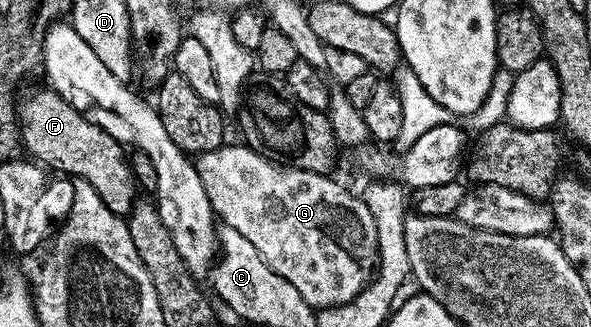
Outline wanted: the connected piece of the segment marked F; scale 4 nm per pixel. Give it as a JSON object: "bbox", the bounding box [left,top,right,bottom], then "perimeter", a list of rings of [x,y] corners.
{"bbox":[16,87,136,218],"perimeter":[[[43,87],[43,89],[30,89],[26,97],[19,96],[16,101],[18,110],[18,131],[21,144],[27,149],[29,156],[37,164],[45,167],[47,170],[59,169],[62,173],[71,173],[71,178],[83,181],[92,186],[92,191],[104,199],[104,207],[112,211],[117,217],[125,218],[129,214],[136,200],[136,182],[134,173],[130,169],[130,159],[127,150],[119,141],[112,139],[108,131],[96,127],[72,103],[68,103],[61,97],[55,89]]]}

